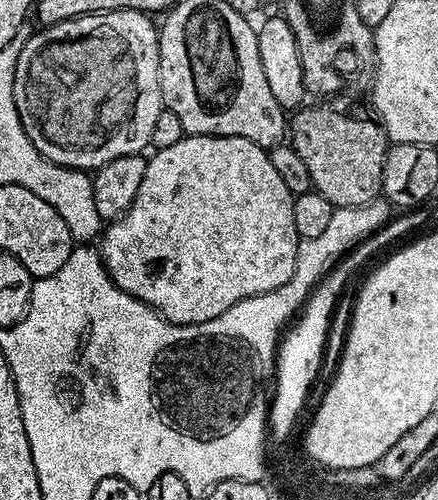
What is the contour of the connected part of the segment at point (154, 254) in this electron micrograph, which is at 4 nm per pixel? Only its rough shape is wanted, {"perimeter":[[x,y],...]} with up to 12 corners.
{"perimeter":[[185,135],[98,241],[175,325],[294,275],[260,146]]}

